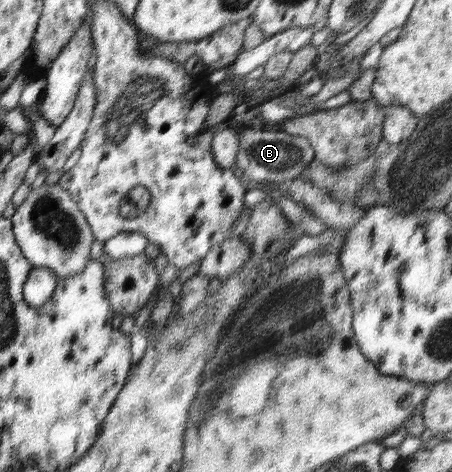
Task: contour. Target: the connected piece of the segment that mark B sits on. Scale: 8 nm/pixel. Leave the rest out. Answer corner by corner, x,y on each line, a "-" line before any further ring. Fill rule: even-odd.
252,125
244,127
239,133
239,151
235,165
243,175
253,181
269,181
283,183
291,181
303,174
315,159
315,151
305,137
291,135
283,131
254,130

